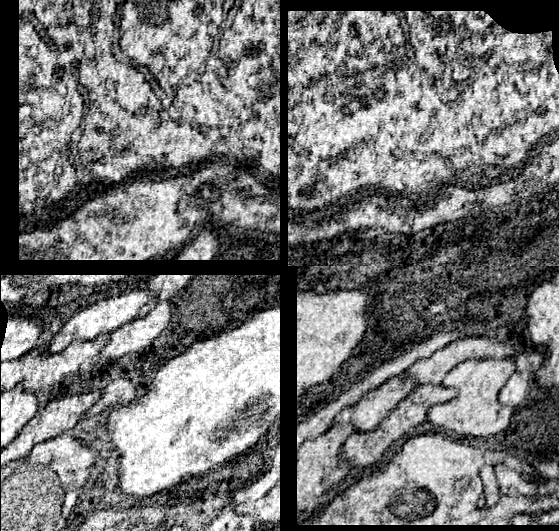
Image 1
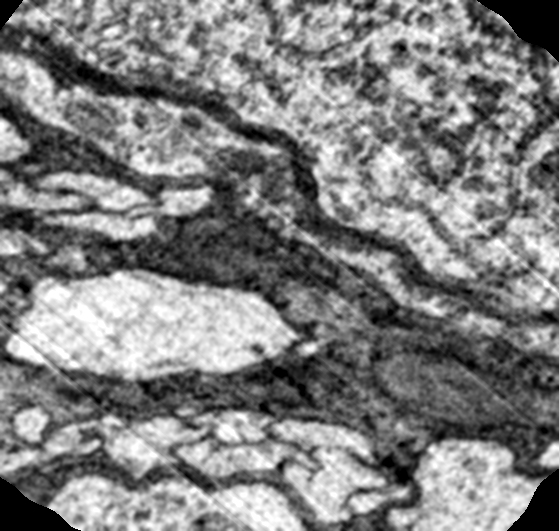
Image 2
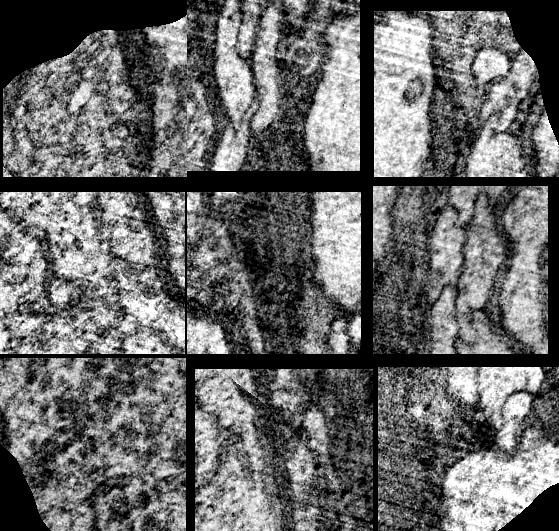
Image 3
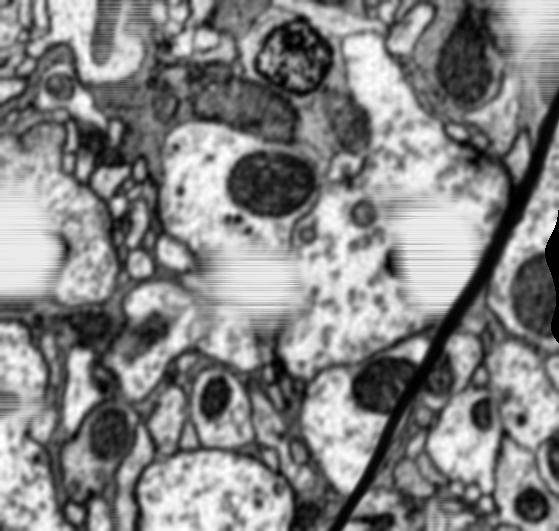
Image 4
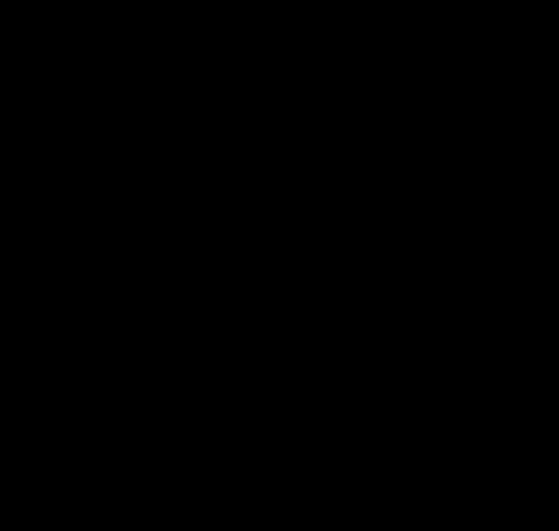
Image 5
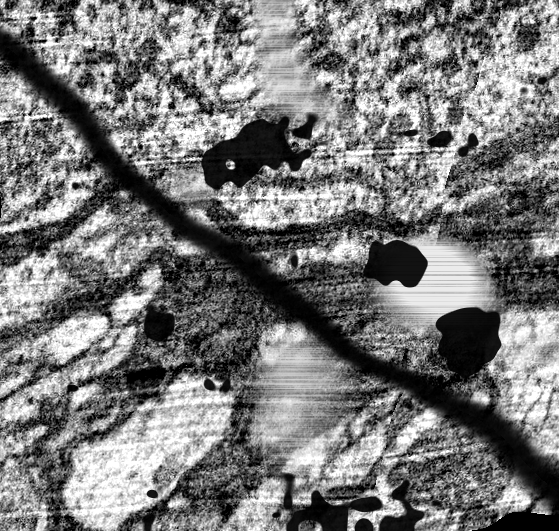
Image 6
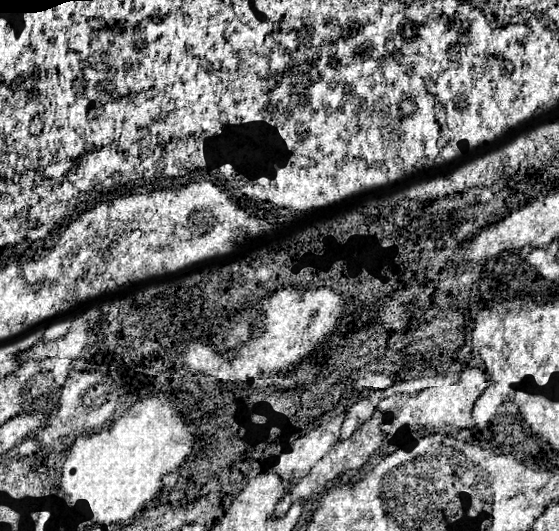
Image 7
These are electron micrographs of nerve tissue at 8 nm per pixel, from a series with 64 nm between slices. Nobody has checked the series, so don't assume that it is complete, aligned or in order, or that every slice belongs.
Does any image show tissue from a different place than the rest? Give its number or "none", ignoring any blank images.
4

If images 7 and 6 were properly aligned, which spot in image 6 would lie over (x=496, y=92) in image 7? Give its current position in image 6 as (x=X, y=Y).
(x=499, y=68)

